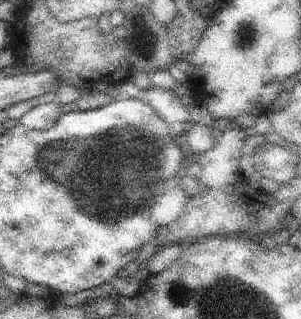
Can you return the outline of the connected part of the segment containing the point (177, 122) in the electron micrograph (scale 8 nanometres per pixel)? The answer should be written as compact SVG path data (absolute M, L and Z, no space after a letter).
M152 85L152 88L146 92L147 102L168 124L172 138L177 141L181 134L186 131L186 123L189 121L189 110L172 90L164 90L160 86Z

